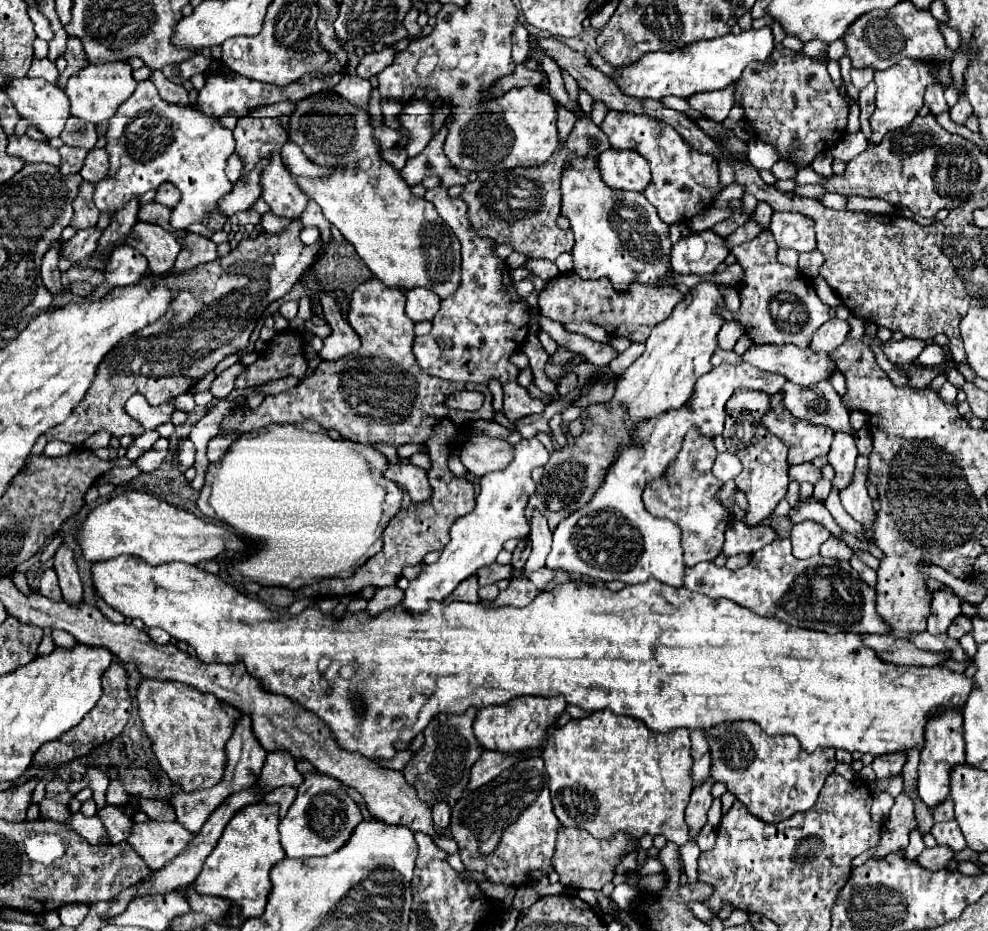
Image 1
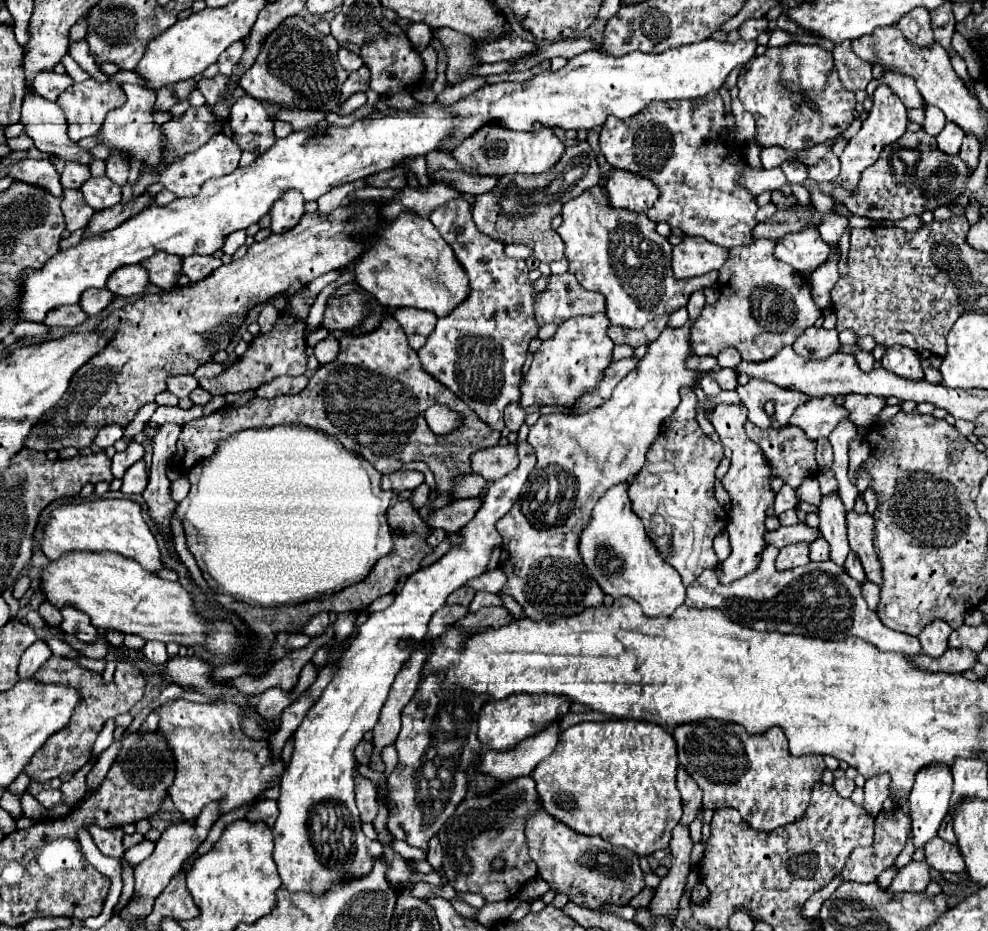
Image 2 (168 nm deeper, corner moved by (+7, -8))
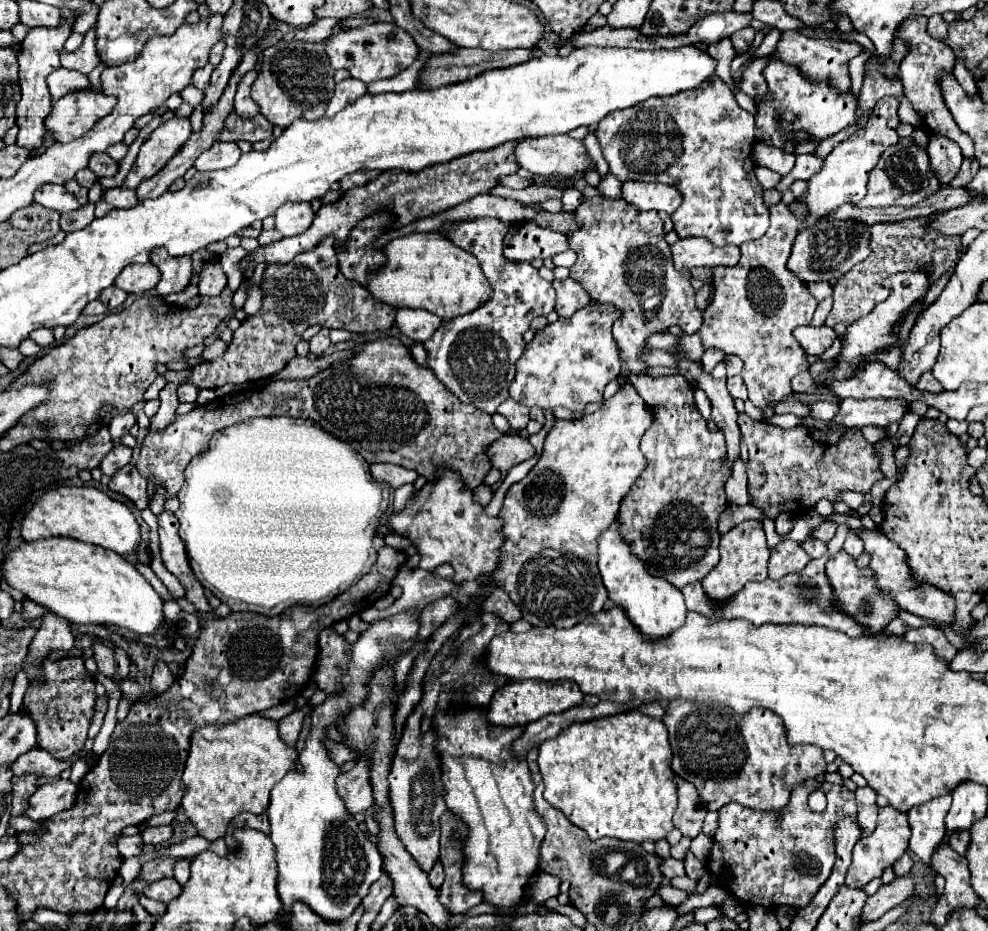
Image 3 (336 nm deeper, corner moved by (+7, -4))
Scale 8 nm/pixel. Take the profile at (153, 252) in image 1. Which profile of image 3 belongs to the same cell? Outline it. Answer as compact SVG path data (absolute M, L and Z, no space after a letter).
M158 248L156 252L152 252L150 262L156 264L162 272L162 278L156 284L158 296L168 296L172 292L182 292L188 286L188 282L192 278L190 256L172 258L172 256L168 256L168 252L164 252L164 248Z

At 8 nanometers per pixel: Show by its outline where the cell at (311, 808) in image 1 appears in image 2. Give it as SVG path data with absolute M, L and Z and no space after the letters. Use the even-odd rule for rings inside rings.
M526 440L518 442L518 456L520 466L516 470L498 482L488 484L482 508L474 520L462 528L462 544L448 550L448 554L432 566L420 568L408 576L394 604L382 612L370 614L368 622L360 626L360 632L344 652L332 682L294 732L294 754L282 774L280 796L276 800L280 814L272 828L274 862L282 884L290 892L324 896L324 892L332 890L338 882L370 874L376 858L382 854L382 844L366 838L360 828L362 824L354 804L356 760L352 752L362 736L378 722L392 682L410 658L414 646L426 636L432 614L444 606L448 594L486 570L492 548L502 542L494 528L496 520L512 508L536 464L534 448ZM402 642L406 642L406 648L400 646Z

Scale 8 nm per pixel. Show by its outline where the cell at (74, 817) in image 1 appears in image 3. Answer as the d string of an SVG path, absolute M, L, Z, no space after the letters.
M120 834L116 838L116 848L122 854L122 858L138 856L138 854L142 854L142 838L140 838L140 834L136 834L136 836L124 836L124 834Z

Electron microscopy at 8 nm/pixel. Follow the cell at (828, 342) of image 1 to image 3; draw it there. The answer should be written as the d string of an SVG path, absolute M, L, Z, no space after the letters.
M800 326L794 330L794 338L800 342L800 346L806 350L806 354L820 356L832 346L836 334L828 326L818 326L818 328Z

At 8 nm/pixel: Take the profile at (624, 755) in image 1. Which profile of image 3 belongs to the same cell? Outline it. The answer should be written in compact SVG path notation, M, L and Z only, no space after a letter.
M630 710L630 712L622 712L616 716L608 716L608 718L596 718L596 720L588 720L588 722L578 722L578 724L570 724L562 734L558 734L552 740L546 740L544 744L540 744L540 756L538 756L538 766L540 766L540 774L544 780L544 798L558 810L564 812L564 816L576 824L578 828L582 828L590 840L598 840L604 836L610 838L618 838L618 840L630 840L636 844L642 842L658 842L662 838L668 836L668 832L674 828L672 826L672 816L676 810L676 774L670 768L672 764L672 750L670 750L670 742L668 742L668 730L664 728L662 720L654 720L650 716L644 716L640 710Z

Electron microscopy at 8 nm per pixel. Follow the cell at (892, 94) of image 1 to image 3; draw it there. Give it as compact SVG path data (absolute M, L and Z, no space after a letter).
M886 96L882 100L876 102L870 120L862 126L862 130L858 130L854 136L850 136L848 140L844 140L842 144L838 144L824 160L824 168L820 174L812 176L808 180L808 196L800 198L808 210L810 210L810 218L818 218L824 214L834 212L838 206L850 202L850 204L858 204L864 196L866 196L866 182L868 176L872 172L872 168L878 164L882 152L896 144L900 140L896 128L900 124L898 118L898 100L892 96Z

